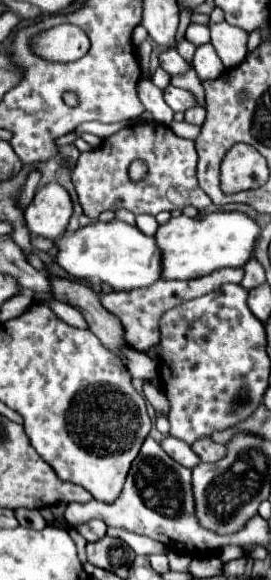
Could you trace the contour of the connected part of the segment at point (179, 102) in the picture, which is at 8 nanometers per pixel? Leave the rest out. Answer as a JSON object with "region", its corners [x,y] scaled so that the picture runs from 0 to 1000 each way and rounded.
{"region":[[[620,148],[605,155],[605,176],[642,190],[642,193],[686,193],[694,186],[716,186],[731,183],[723,169],[708,159],[694,155],[672,155],[672,152],[642,152],[642,148]]]}

